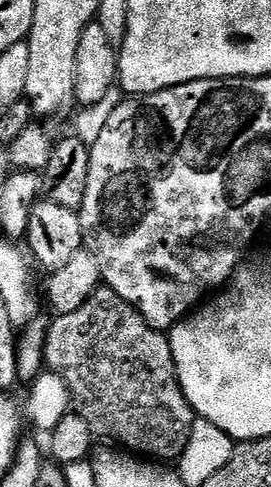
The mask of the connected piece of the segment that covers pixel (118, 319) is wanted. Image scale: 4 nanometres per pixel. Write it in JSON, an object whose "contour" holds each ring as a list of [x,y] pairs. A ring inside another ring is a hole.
{"contour":[[[99,287],[95,293],[88,295],[88,303],[83,303],[76,311],[70,312],[69,315],[57,315],[53,320],[54,322],[52,320],[49,322],[46,331],[45,368],[53,371],[56,375],[60,375],[60,379],[64,379],[64,383],[70,392],[70,404],[73,412],[81,415],[88,423],[88,427],[92,427],[95,438],[111,437],[112,440],[119,441],[119,443],[114,443],[121,446],[123,450],[129,451],[134,455],[141,455],[146,459],[153,459],[158,463],[170,463],[166,461],[177,462],[192,439],[196,414],[180,387],[180,379],[176,371],[169,336],[161,329],[153,329],[144,319],[144,315],[140,315],[140,311],[136,311],[127,301],[120,299],[120,295],[116,295],[116,291],[105,287]]]}

